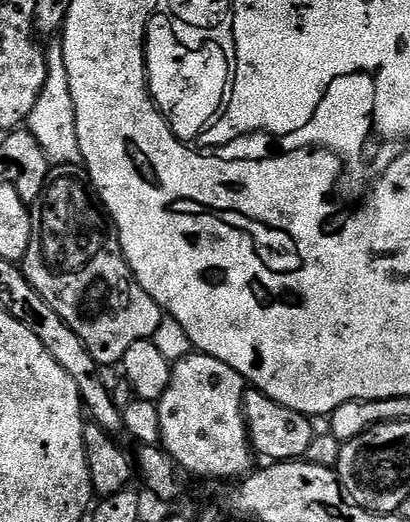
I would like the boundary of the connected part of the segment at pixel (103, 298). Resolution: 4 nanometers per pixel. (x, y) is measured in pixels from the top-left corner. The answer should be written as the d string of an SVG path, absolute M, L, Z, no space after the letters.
M51 166L53 181L32 205L32 241L20 266L32 289L56 309L95 361L118 365L136 341L154 338L164 312L139 285L97 191L89 182L81 183L74 171Z

